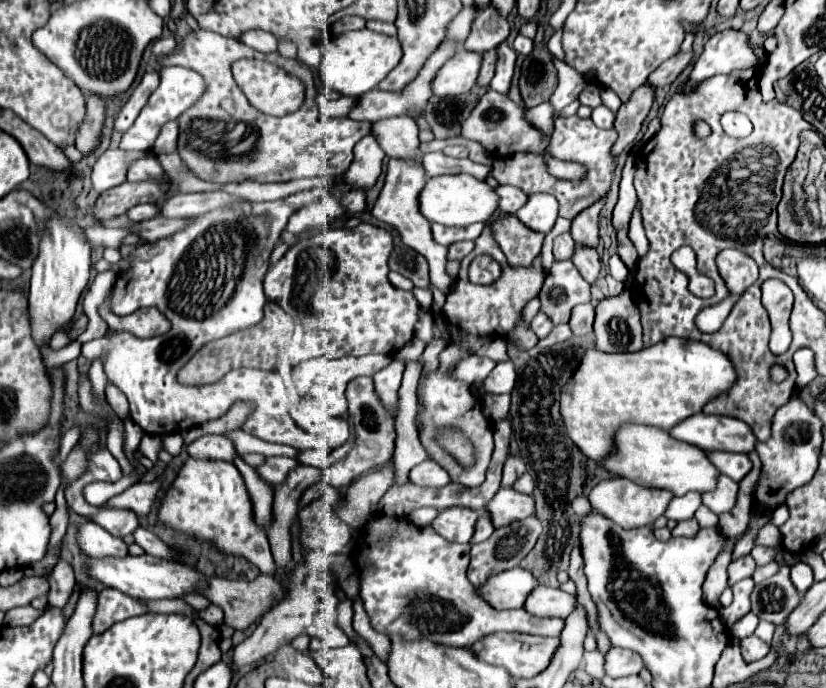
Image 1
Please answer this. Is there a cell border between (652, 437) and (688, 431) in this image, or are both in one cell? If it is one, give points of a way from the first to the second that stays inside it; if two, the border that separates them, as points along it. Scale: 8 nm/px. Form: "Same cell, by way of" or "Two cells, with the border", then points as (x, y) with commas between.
Two cells, with the border (669, 431), (669, 433), (674, 438), (676, 438), (676, 440), (681, 440), (687, 442), (688, 444), (698, 446), (698, 448), (705, 450), (707, 453)

